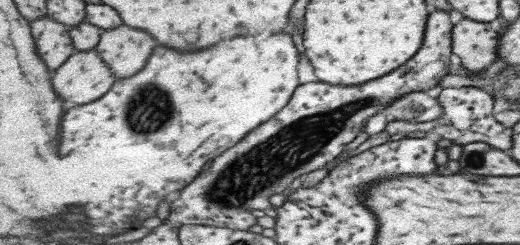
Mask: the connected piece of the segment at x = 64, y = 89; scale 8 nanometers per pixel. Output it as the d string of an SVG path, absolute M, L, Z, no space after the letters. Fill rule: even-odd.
M96 50L77 52L53 73L53 85L68 107L101 99L117 81L115 71Z

